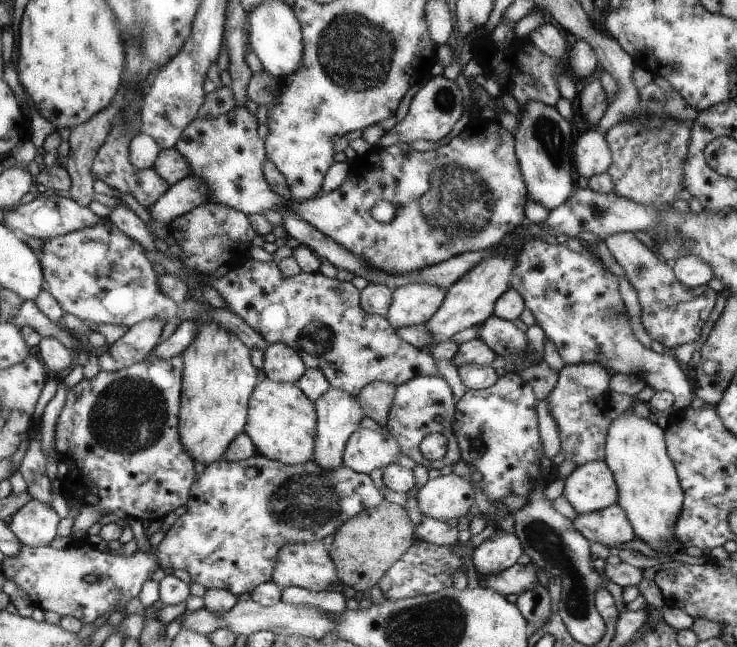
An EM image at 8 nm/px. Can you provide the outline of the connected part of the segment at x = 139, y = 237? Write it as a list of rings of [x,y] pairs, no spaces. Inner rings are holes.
[[[124,202],[111,210],[108,220],[115,223],[124,234],[129,235],[143,248],[157,249],[144,222]]]

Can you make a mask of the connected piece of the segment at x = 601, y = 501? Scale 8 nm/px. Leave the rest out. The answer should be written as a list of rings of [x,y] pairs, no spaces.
[[[606,461],[578,465],[565,479],[563,495],[578,515],[594,513],[618,500],[617,481]]]

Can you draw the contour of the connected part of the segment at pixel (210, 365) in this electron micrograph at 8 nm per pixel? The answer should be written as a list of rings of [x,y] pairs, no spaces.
[[[206,321],[199,322],[196,337],[181,355],[185,368],[178,415],[180,442],[194,460],[206,466],[222,460],[230,442],[245,432],[258,369],[250,362],[250,348],[234,331]]]

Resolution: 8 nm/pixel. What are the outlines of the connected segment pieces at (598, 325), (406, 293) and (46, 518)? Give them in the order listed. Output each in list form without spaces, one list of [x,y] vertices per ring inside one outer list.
[[[530,239],[520,250],[520,254],[517,255],[517,264],[514,268],[514,273],[512,274],[512,288],[520,293],[520,296],[524,299],[525,307],[534,314],[535,323],[542,328],[547,336],[548,340],[551,340],[557,351],[560,353],[562,360],[564,360],[566,365],[580,365],[581,363],[594,363],[595,360],[605,367],[611,375],[617,375],[618,373],[626,373],[626,374],[634,374],[636,377],[640,377],[648,386],[652,387],[656,391],[668,391],[674,394],[675,401],[673,402],[673,406],[671,408],[672,411],[681,411],[686,407],[690,406],[690,402],[692,402],[695,398],[694,394],[692,394],[692,386],[690,386],[690,382],[688,382],[688,378],[686,378],[686,374],[684,374],[684,370],[682,370],[682,366],[680,366],[680,361],[676,360],[676,358],[672,358],[672,356],[666,356],[666,350],[662,349],[662,356],[660,356],[660,349],[657,348],[654,352],[652,349],[644,350],[644,346],[634,338],[634,334],[632,334],[632,328],[630,328],[630,318],[626,316],[626,310],[624,310],[624,302],[622,302],[622,296],[620,296],[620,292],[618,292],[618,277],[616,275],[612,276],[612,273],[608,274],[604,268],[602,268],[601,261],[596,257],[594,252],[590,250],[588,247],[588,251],[577,253],[572,251],[567,247],[565,243],[557,243],[557,244],[549,244],[543,242],[542,239]]]
[[[404,285],[393,292],[386,313],[394,330],[430,321],[445,300],[446,291],[434,285]]]
[[[33,498],[12,515],[8,528],[22,545],[50,545],[56,536],[56,526],[63,516],[56,509],[57,505],[49,505]]]

